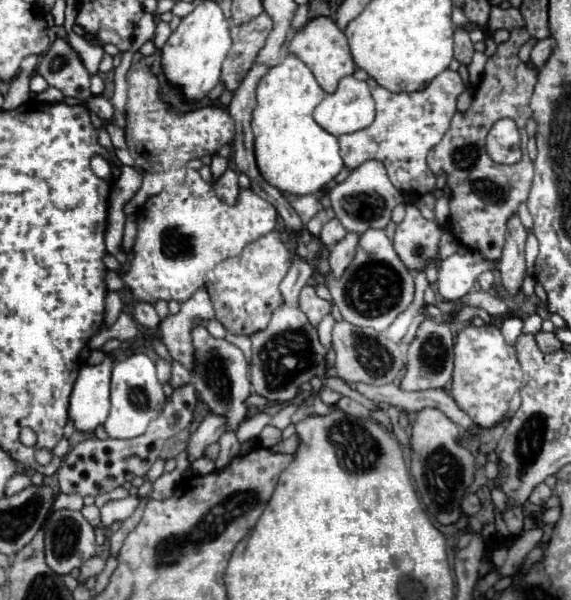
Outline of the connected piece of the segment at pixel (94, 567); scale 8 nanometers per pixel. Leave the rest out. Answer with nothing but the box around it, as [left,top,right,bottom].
[78,557,106,583]

